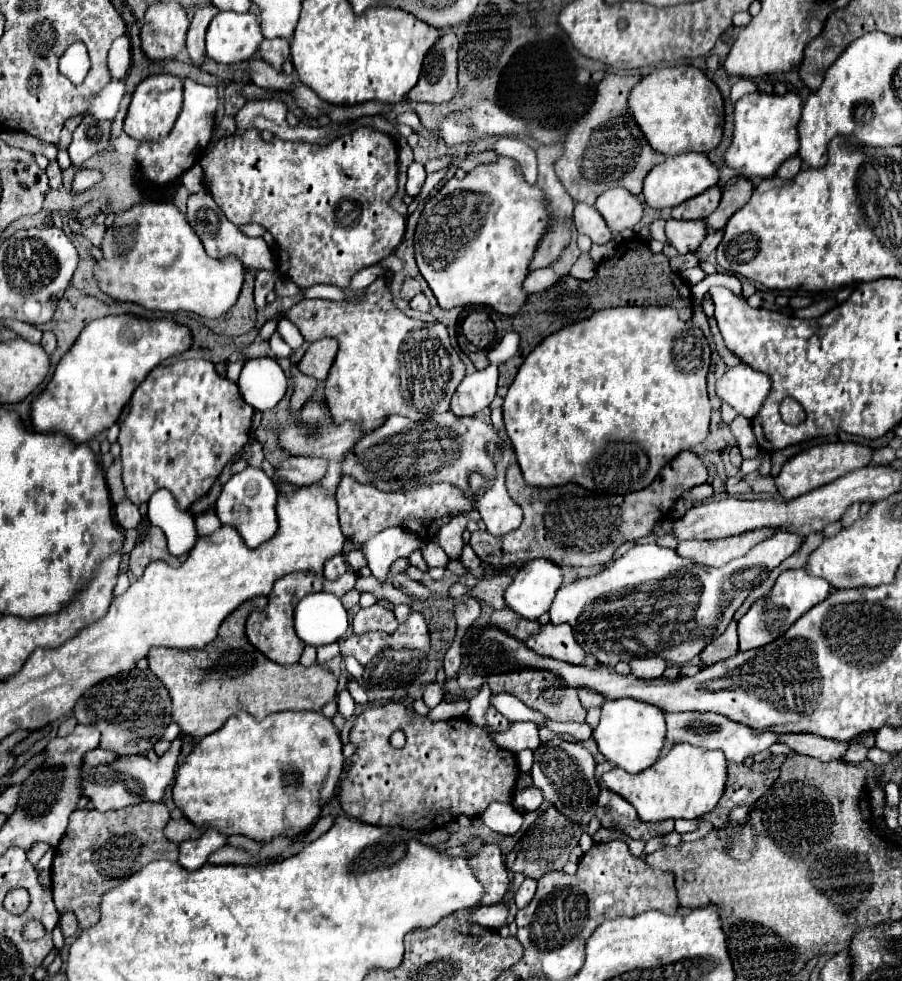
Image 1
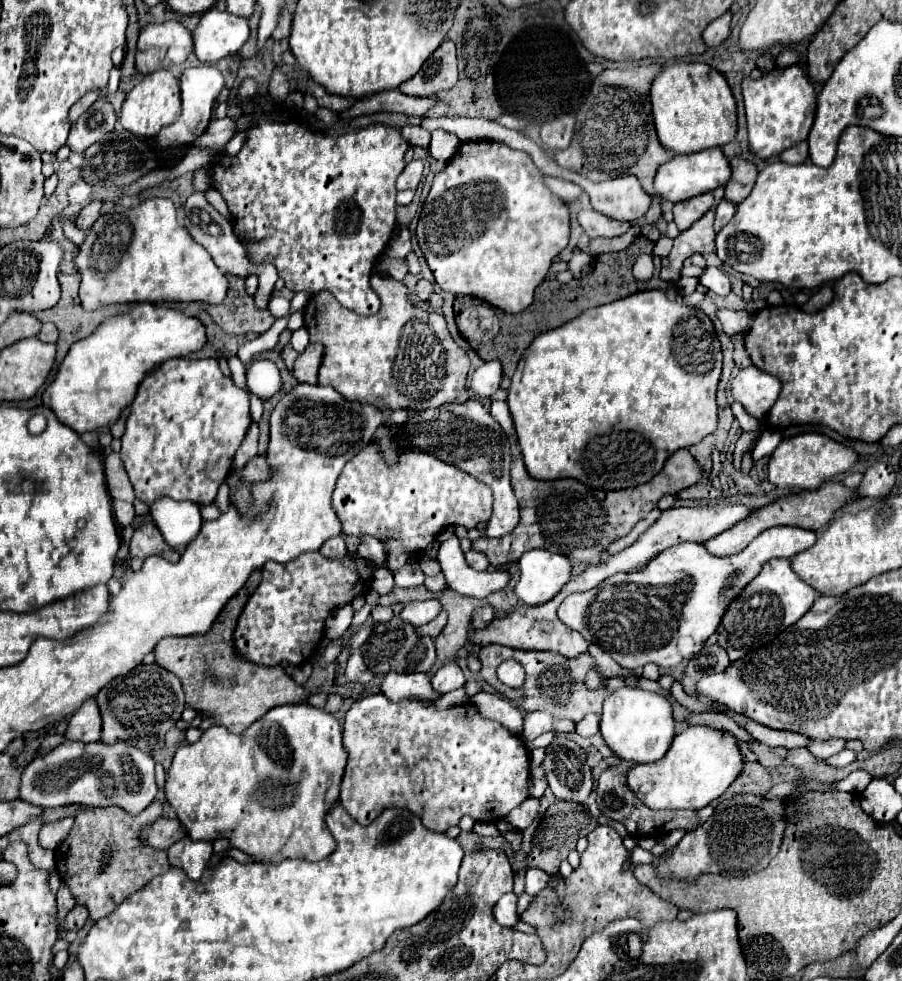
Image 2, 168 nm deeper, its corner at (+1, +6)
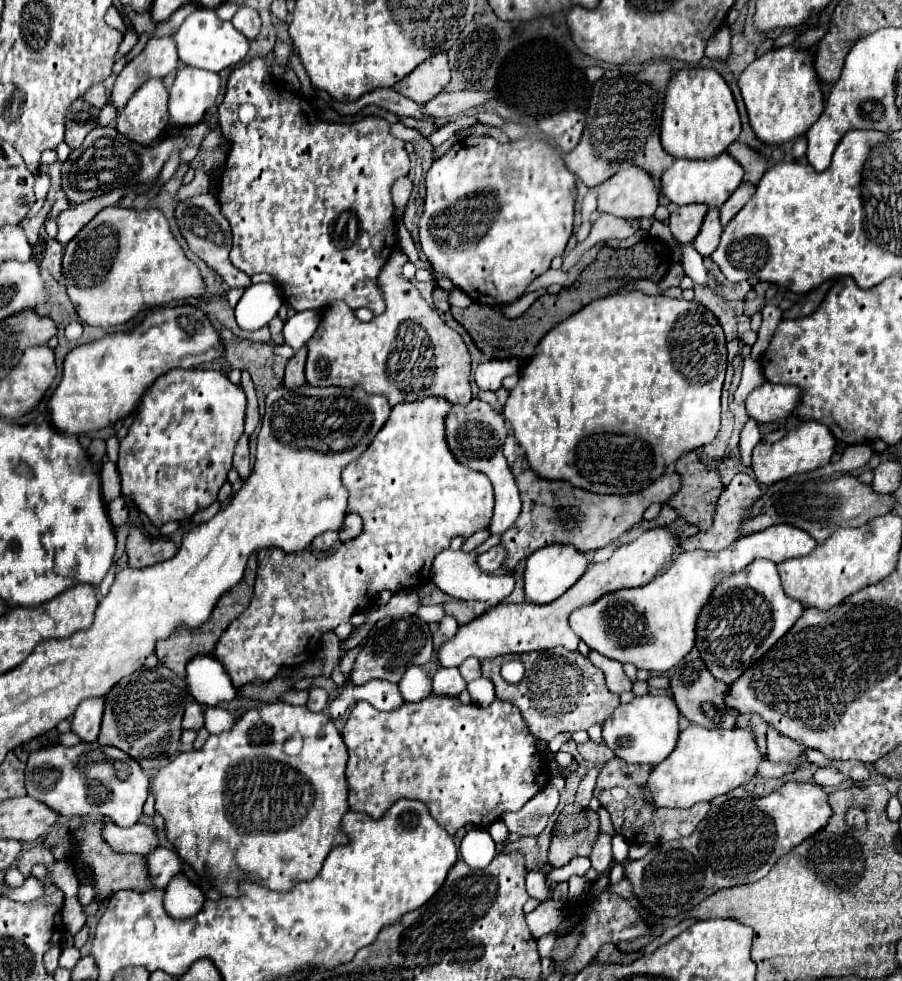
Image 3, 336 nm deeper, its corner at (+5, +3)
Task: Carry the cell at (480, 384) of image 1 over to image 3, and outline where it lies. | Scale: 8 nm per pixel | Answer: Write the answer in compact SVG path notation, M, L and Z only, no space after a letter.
M521 359L491 360L487 363L481 363L475 369L475 383L479 389L497 391L501 387L503 377L519 373L523 364Z

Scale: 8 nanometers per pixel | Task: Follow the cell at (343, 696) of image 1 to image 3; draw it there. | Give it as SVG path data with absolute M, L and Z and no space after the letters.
M309 687L309 699L307 709L309 711L323 711L327 707L327 693L319 687Z

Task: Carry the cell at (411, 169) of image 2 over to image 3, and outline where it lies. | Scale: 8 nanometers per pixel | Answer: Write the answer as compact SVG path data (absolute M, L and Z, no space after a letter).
M401 177L401 179L395 181L395 185L393 185L393 203L395 203L397 209L403 209L409 203L411 189L413 189L413 183L411 183L409 177Z

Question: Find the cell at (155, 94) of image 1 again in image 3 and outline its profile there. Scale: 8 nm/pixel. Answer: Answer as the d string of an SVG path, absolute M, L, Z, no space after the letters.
M149 79L117 115L117 131L141 145L151 145L169 123L167 97L163 81Z

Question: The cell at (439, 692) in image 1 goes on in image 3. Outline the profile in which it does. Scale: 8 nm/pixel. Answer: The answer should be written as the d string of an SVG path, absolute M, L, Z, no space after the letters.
M441 667L433 677L433 693L435 695L449 695L457 697L467 687L465 679L461 677L459 669L445 669Z

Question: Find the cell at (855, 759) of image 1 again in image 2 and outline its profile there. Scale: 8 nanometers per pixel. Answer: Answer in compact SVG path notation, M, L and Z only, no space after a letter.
M813 740L809 744L809 750L817 756L817 758L831 758L835 754L839 754L841 750L845 750L845 740Z

